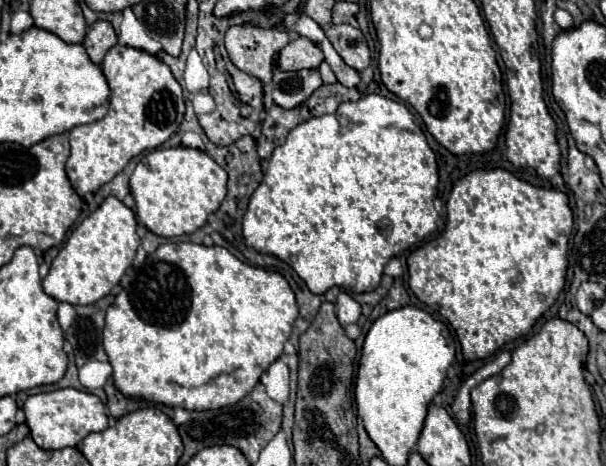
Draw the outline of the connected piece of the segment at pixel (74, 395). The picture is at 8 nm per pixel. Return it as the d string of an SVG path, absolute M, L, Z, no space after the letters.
M59 388L53 392L39 392L27 398L25 406L27 426L31 430L31 438L37 446L45 450L61 450L67 446L77 446L87 434L101 432L107 428L105 406L99 396L75 388Z

